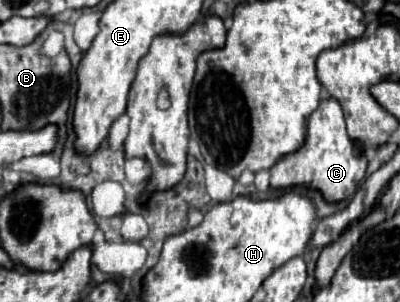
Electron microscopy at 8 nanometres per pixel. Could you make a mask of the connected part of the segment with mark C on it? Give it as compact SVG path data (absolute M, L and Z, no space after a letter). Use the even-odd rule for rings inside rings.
M329 97L319 103L319 107L311 113L307 123L307 139L305 145L279 159L277 165L271 167L271 187L273 189L287 189L287 187L309 187L323 195L325 201L337 203L355 195L357 185L363 181L367 171L367 159L357 149L357 145L347 137L345 117L341 105Z

